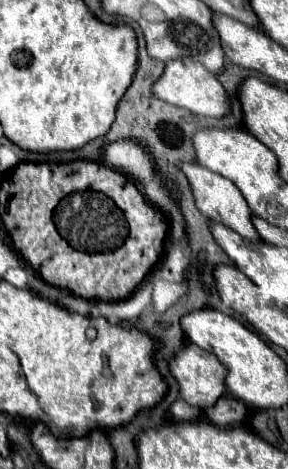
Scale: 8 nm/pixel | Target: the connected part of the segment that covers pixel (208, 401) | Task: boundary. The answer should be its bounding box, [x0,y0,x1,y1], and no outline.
[168,343,226,407]

